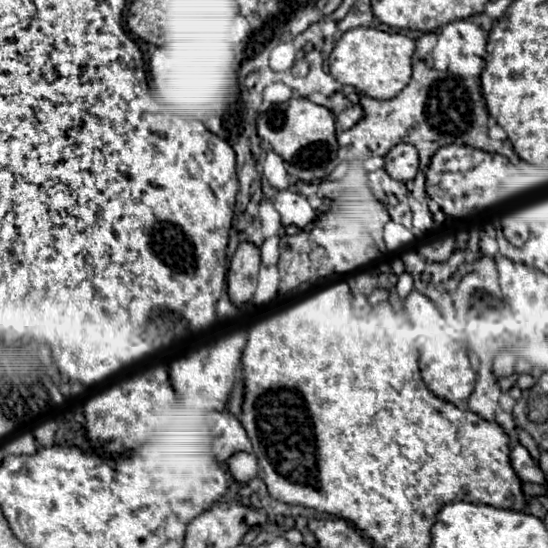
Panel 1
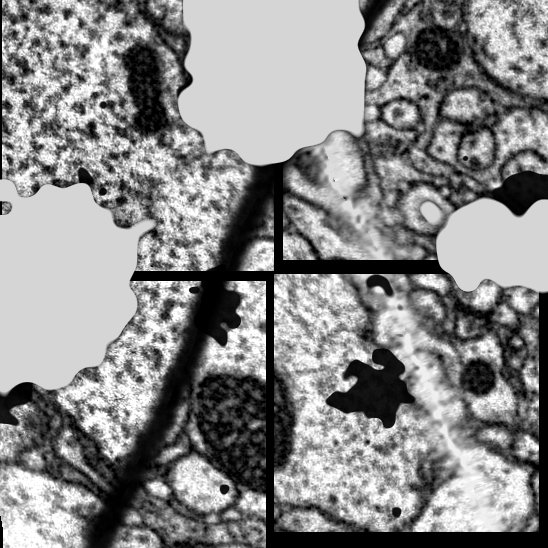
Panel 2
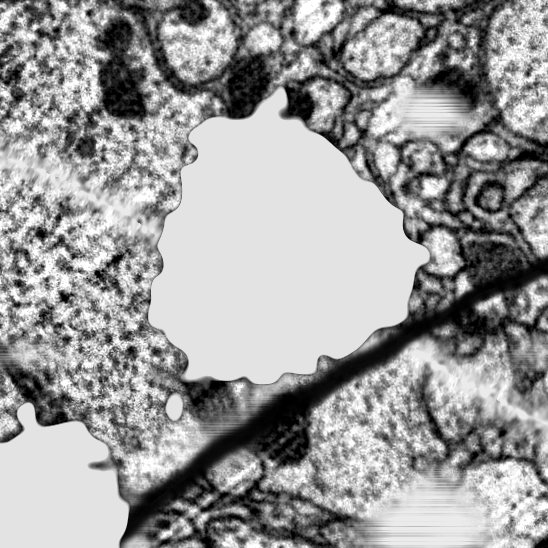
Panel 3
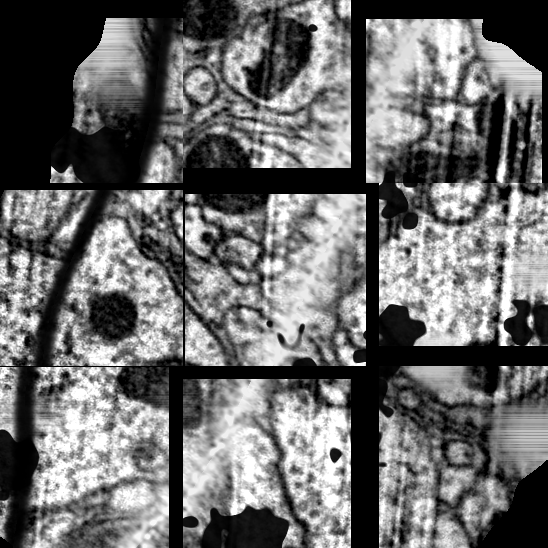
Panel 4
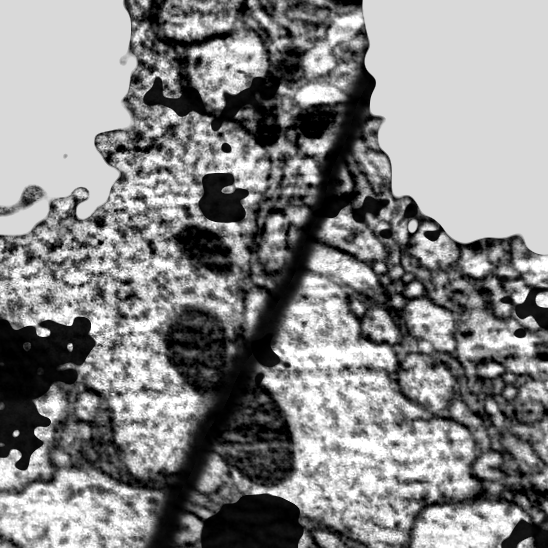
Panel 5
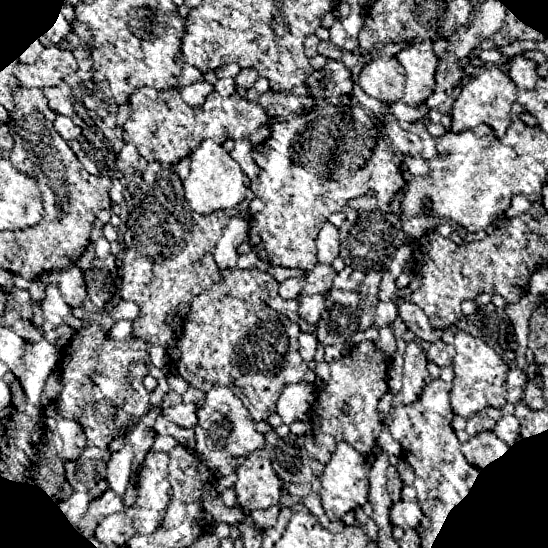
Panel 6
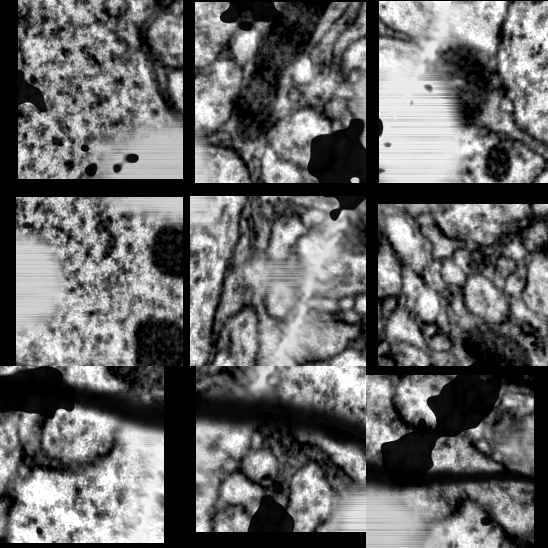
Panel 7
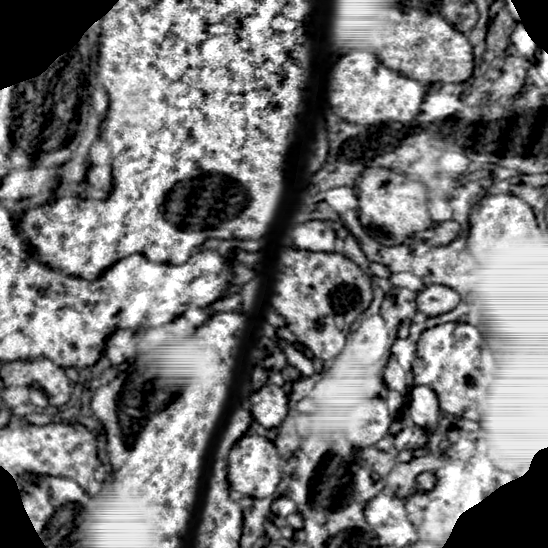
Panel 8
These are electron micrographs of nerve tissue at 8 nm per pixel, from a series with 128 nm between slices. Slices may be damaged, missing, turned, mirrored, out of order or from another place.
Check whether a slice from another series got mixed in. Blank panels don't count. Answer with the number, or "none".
6

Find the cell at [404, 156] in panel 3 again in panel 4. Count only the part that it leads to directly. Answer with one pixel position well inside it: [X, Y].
[199, 86]

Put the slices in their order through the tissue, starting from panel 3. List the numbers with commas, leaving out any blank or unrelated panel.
3, 2, 5, 1, 8, 7, 4

